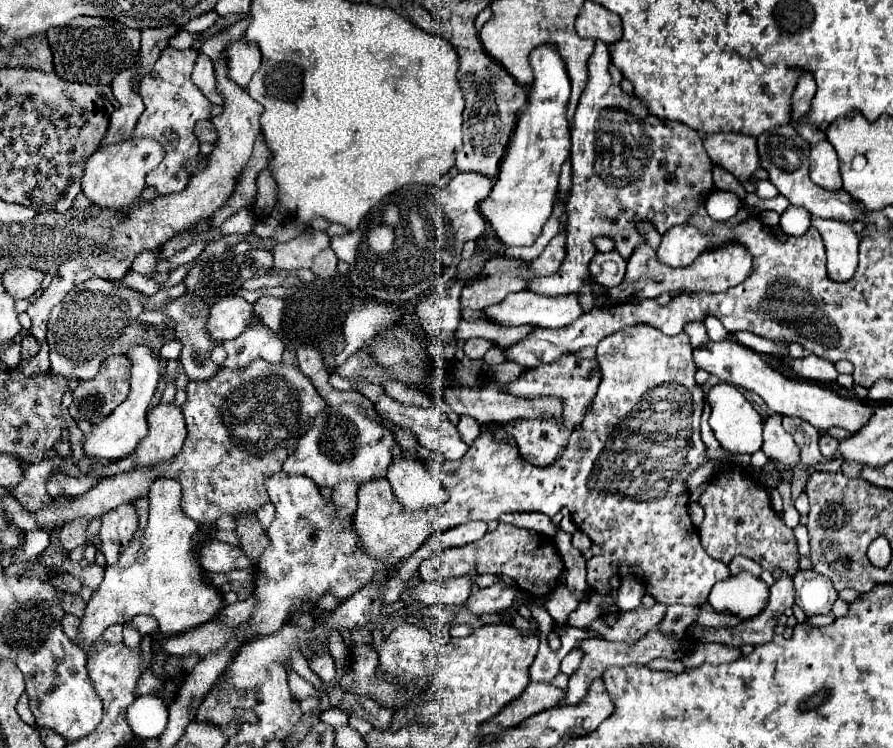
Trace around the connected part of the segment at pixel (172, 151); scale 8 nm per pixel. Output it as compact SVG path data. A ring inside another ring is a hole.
M170 46L156 60L156 66L150 74L146 74L140 82L140 96L144 100L146 110L138 118L134 128L136 138L152 138L164 148L164 160L146 176L146 184L156 188L158 194L174 194L182 192L190 180L190 172L184 168L188 160L198 156L198 138L194 136L194 124L198 120L210 118L210 100L192 84L190 74L194 68L198 52L194 48L188 50L172 50Z

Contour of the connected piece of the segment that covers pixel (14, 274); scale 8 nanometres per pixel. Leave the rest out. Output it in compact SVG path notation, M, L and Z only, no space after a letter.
M12 268L2 274L4 288L12 298L32 298L40 288L42 278L44 274L32 268Z

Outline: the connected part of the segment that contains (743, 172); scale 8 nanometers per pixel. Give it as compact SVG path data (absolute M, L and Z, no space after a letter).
M722 132L722 134L704 134L702 142L714 166L728 170L730 174L736 176L748 193L755 193L755 187L749 178L756 168L760 168L756 138L736 132Z

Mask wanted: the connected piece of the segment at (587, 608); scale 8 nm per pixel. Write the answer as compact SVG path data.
M592 594L588 600L582 600L578 604L578 608L566 618L566 626L578 626L578 628L586 628L590 626L598 614L600 614L600 602L614 602L612 596L600 596L600 594Z

